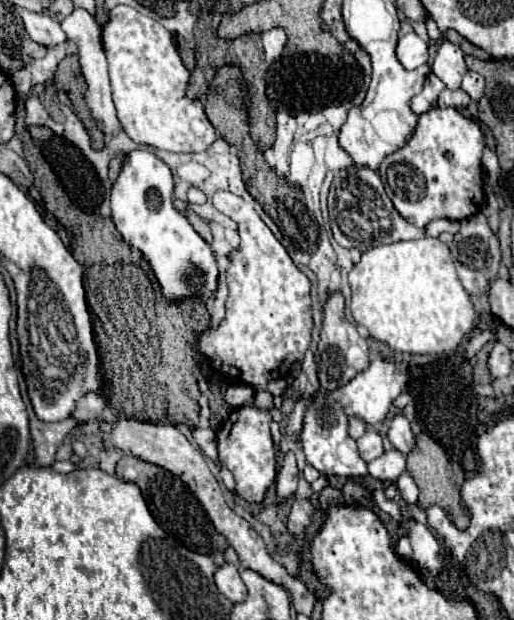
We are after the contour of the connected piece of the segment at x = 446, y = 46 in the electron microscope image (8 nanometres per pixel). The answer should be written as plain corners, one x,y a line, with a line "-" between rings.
444,39
436,51
432,73
440,77
448,89
460,89
460,81
466,75
466,71
468,67
464,63
464,51
458,45

